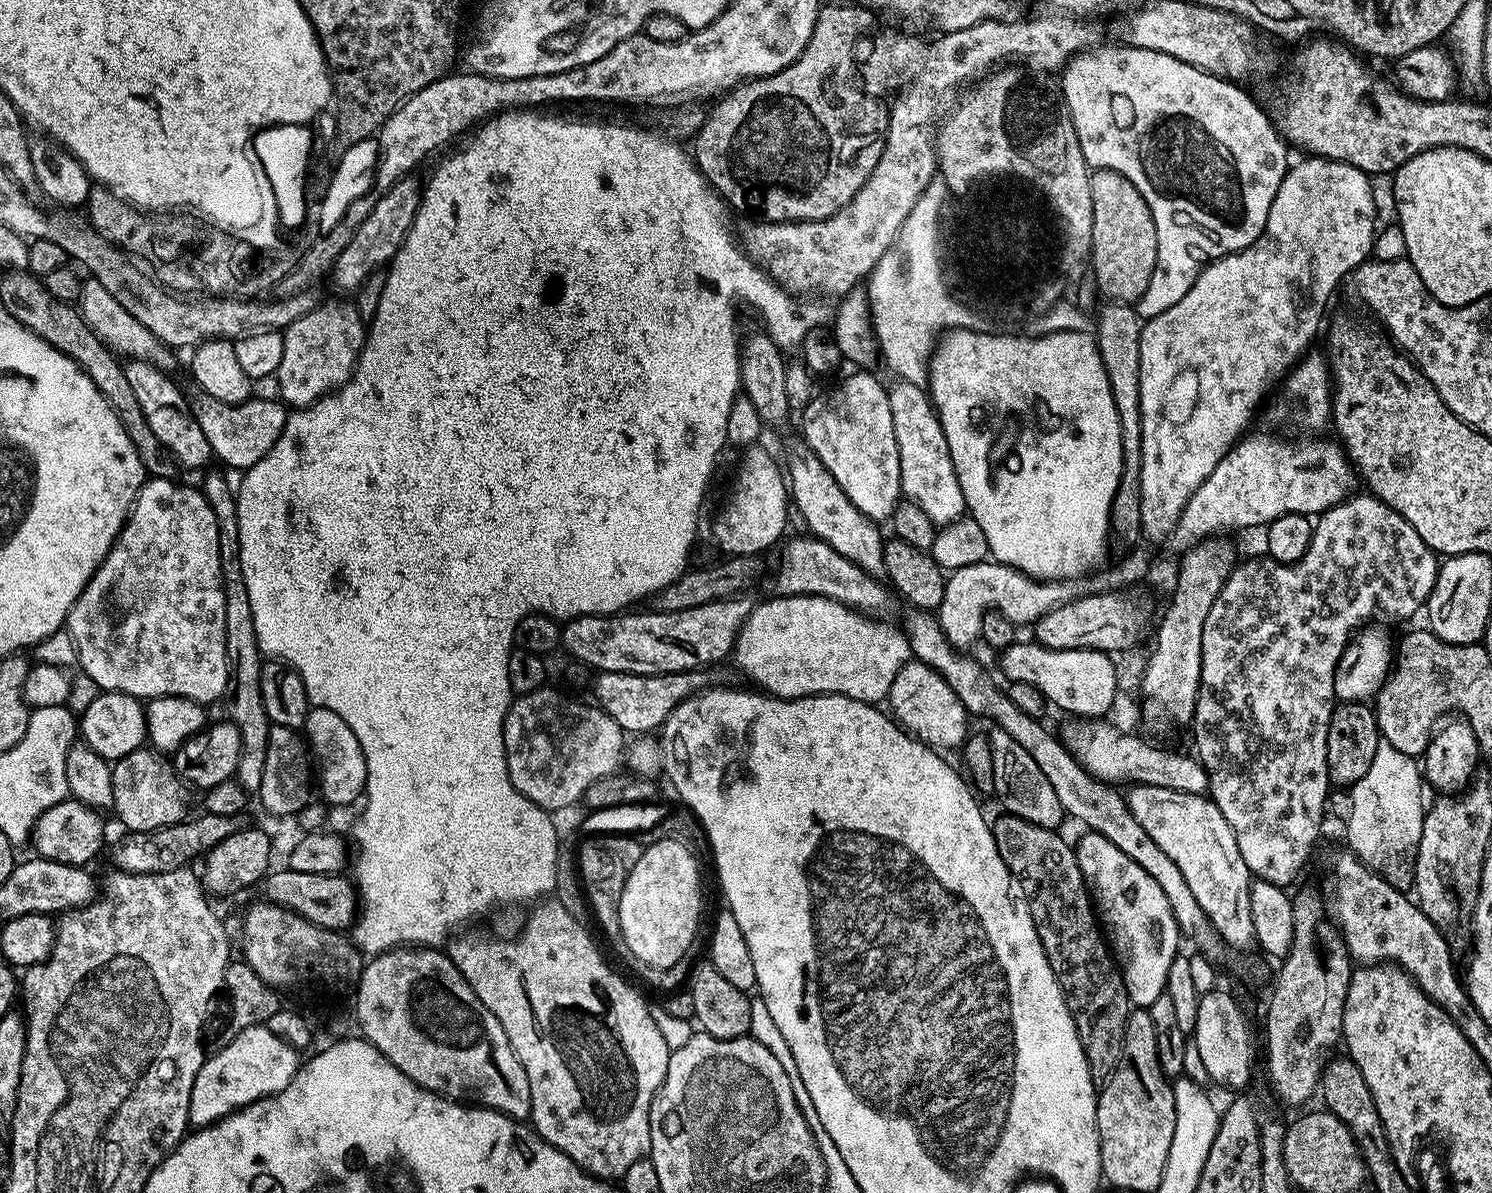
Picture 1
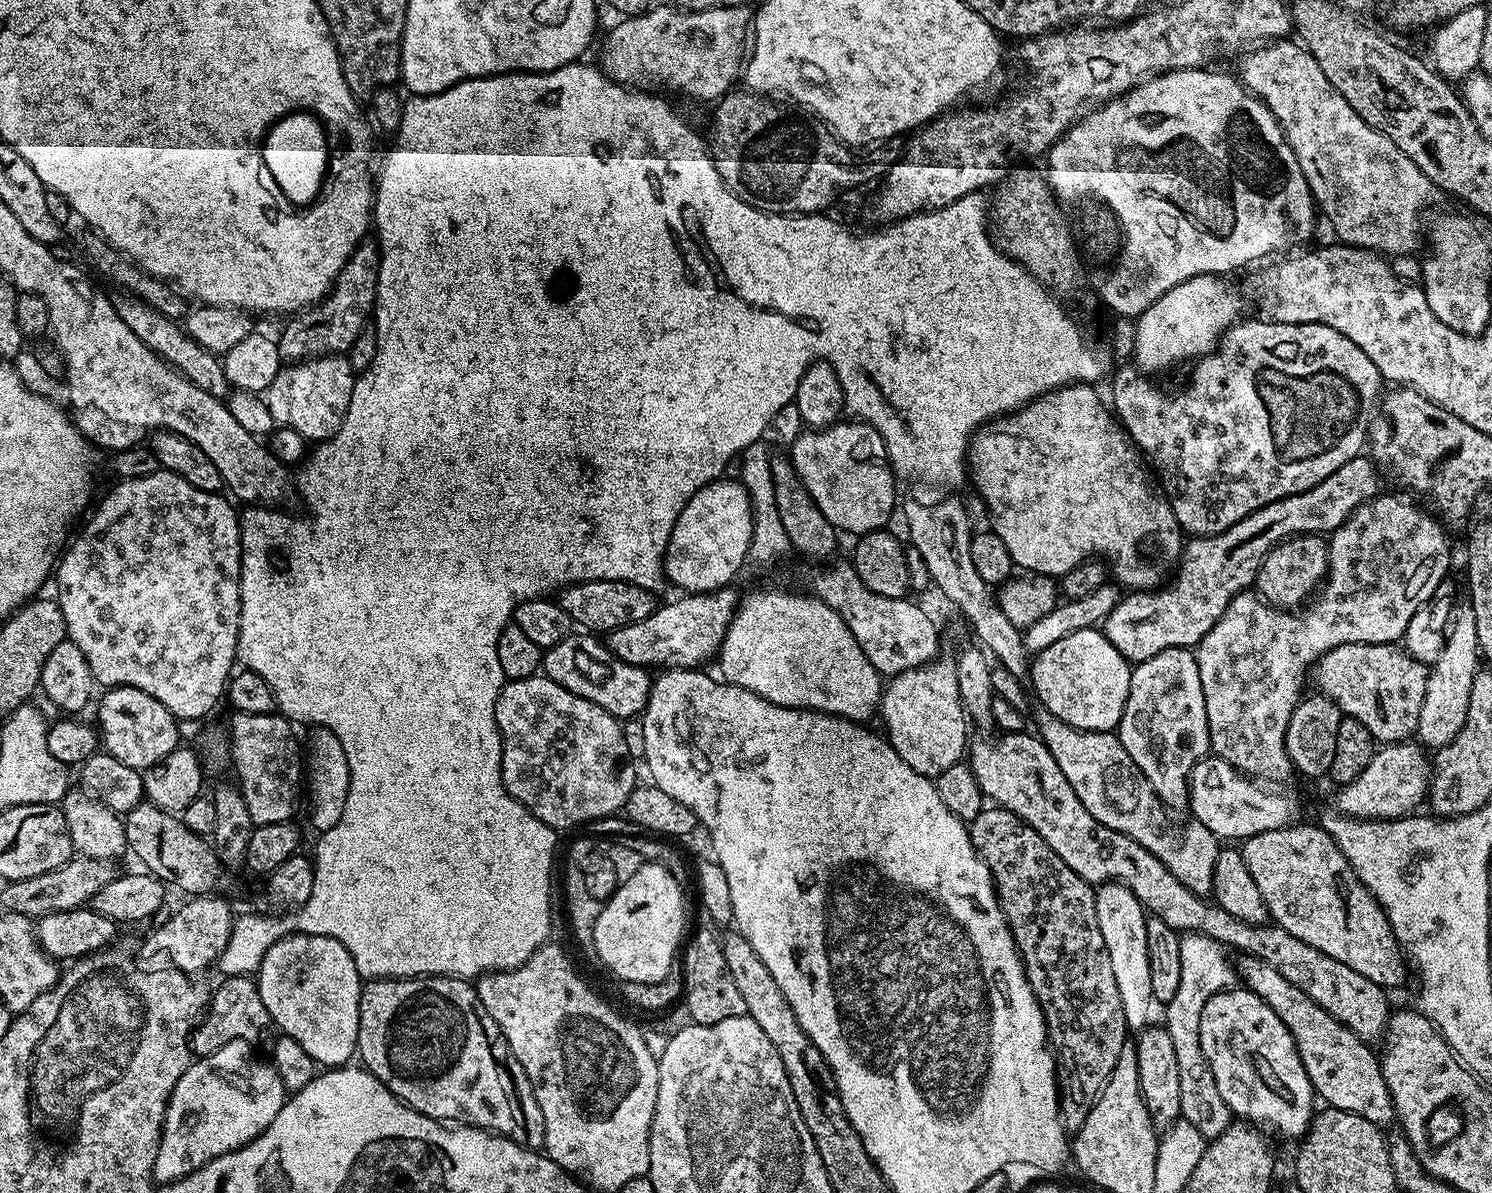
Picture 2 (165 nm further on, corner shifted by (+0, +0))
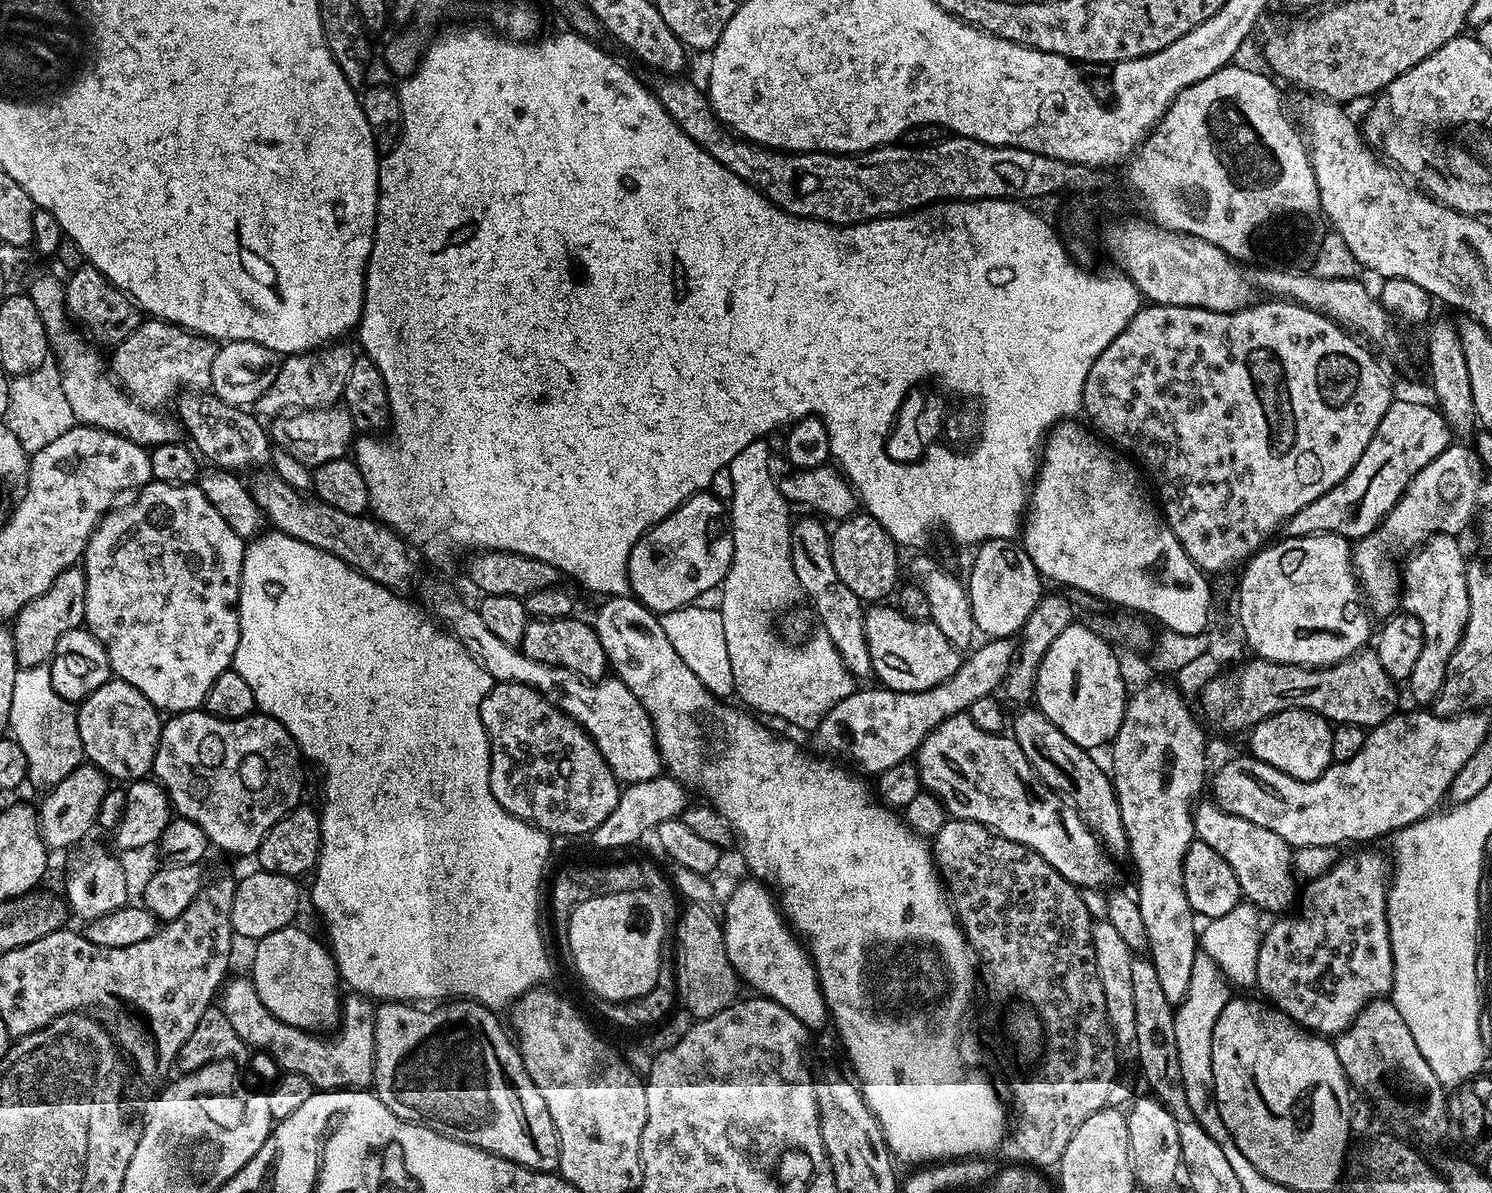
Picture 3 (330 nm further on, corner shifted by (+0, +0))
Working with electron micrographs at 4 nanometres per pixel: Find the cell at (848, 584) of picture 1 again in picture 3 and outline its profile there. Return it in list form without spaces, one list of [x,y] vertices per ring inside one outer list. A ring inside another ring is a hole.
[[[872,606],[864,613],[864,630],[866,632],[866,646],[870,650],[870,662],[877,680],[885,688],[893,688],[895,692],[921,692],[927,688],[938,686],[946,682],[958,670],[962,659],[961,649],[955,648],[938,630],[938,626],[931,620],[911,620],[901,614],[900,609],[895,606],[880,608],[884,606]]]

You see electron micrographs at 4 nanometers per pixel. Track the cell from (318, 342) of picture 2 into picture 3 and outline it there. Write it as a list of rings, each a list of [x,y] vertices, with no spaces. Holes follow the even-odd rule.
[[[325,346],[310,352],[298,352],[295,356],[284,356],[280,361],[278,378],[270,382],[270,390],[257,398],[254,412],[257,417],[275,418],[293,410],[306,408],[330,408],[343,397],[346,378],[350,378],[350,366],[354,366],[356,356],[348,348]]]

